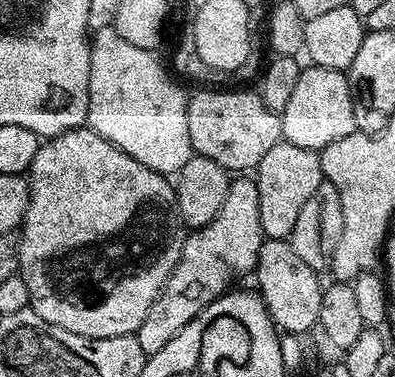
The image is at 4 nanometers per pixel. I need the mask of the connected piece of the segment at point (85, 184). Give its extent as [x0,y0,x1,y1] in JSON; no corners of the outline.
[18,127,188,337]

